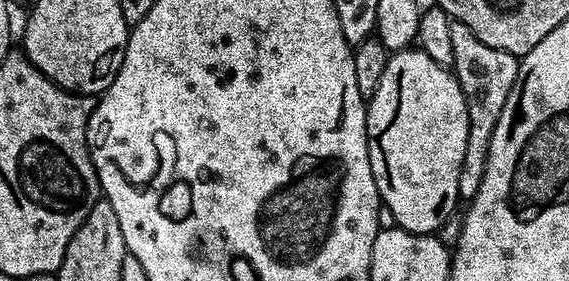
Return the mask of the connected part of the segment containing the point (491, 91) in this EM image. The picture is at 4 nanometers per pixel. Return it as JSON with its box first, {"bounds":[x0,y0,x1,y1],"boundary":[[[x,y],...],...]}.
{"bounds":[451,20,519,202],"boundary":[[[451,20],[452,62],[454,76],[458,79],[464,102],[468,106],[468,146],[464,150],[464,162],[460,166],[459,201],[469,202],[476,198],[480,182],[484,182],[484,170],[488,166],[488,148],[492,146],[492,132],[500,114],[504,114],[504,102],[512,94],[512,86],[518,77],[519,57],[508,54],[508,50],[496,50],[476,38],[468,26],[459,20]]]}

